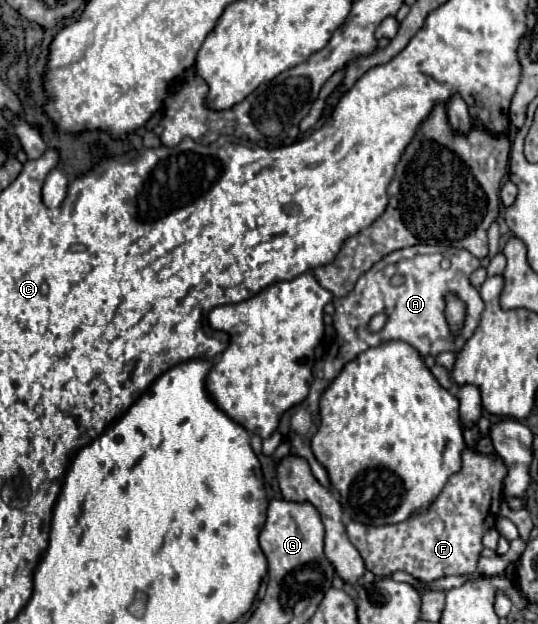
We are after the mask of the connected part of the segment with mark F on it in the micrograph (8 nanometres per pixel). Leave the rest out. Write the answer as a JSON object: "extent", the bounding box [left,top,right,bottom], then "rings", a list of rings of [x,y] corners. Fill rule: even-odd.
{"extent":[347,425,503,581],"rings":[[[477,425],[473,429],[465,429],[465,451],[463,451],[463,467],[457,475],[451,475],[441,495],[429,505],[427,511],[413,513],[409,519],[397,525],[363,525],[351,521],[347,525],[349,541],[361,553],[365,567],[379,577],[389,577],[395,571],[407,571],[421,581],[435,581],[447,575],[467,575],[477,569],[477,559],[483,551],[481,537],[487,529],[491,529],[499,517],[499,507],[503,499],[503,461],[497,455],[481,455],[473,451],[473,443],[479,439]]]}

